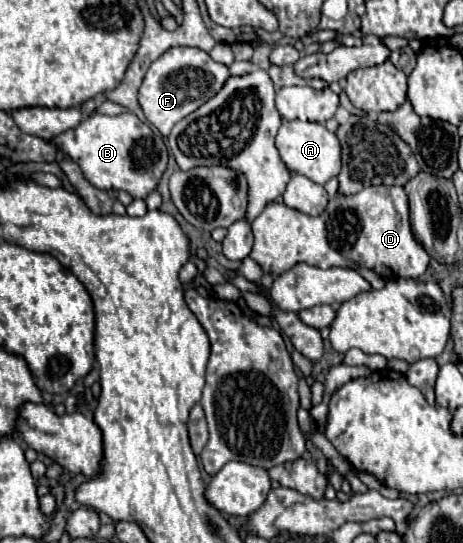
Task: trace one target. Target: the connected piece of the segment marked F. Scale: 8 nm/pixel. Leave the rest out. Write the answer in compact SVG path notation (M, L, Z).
M173 47L147 69L143 85L139 89L139 105L147 121L157 127L163 137L169 137L173 125L209 101L227 79L229 69L221 63L215 63L205 51L191 47Z

